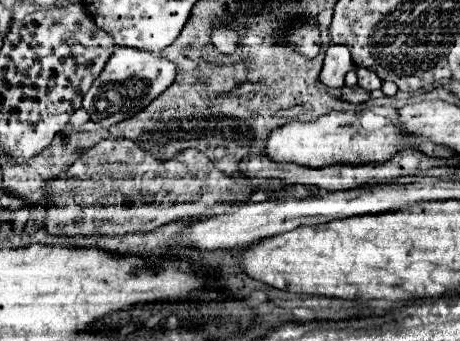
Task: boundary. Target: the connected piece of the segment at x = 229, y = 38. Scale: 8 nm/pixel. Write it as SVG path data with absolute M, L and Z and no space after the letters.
M239 28L235 30L219 30L219 34L215 34L215 48L223 54L233 52L239 46Z

